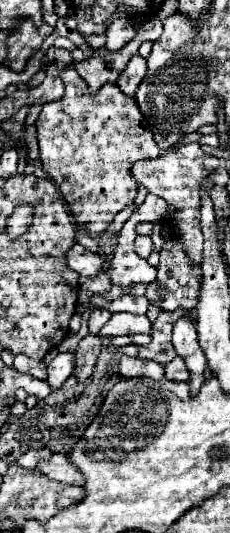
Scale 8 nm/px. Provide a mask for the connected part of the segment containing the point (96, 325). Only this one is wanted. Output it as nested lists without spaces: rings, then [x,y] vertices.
[[[95,308],[95,310],[91,312],[91,318],[89,318],[89,332],[97,336],[99,330],[109,322],[109,318],[111,318],[111,312],[109,312],[109,310]]]

